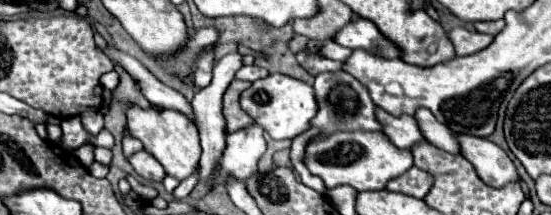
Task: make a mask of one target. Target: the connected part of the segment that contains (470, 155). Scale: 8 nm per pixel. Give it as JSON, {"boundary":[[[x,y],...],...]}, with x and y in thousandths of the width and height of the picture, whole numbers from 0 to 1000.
{"boundary":[[[833,628],[837,721],[858,758],[866,814],[891,870],[913,870],[924,851],[946,851],[946,823],[920,730],[920,712],[887,647],[862,628]]]}

